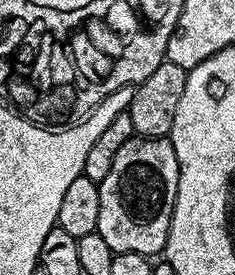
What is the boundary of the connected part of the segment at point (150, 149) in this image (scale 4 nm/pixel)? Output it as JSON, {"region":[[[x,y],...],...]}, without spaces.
{"region":[[[133,137],[118,149],[114,166],[100,185],[96,232],[113,253],[138,253],[156,257],[163,252],[178,193],[178,157],[171,138]]]}

